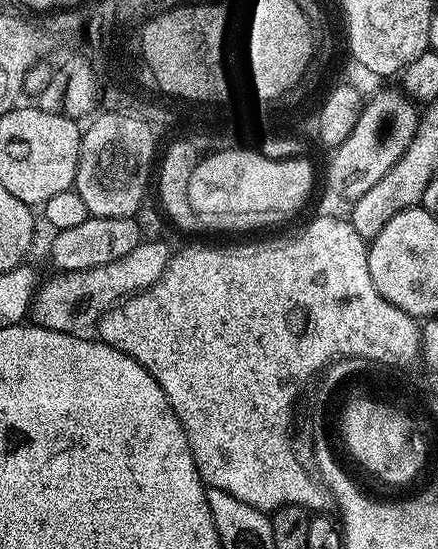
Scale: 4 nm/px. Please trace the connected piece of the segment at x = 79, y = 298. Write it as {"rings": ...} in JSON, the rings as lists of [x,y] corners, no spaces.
{"rings":[[[144,239],[136,248],[129,250],[129,254],[125,254],[125,258],[117,258],[105,266],[93,266],[89,270],[64,272],[58,275],[52,284],[47,285],[44,291],[42,289],[35,298],[33,302],[34,323],[38,324],[40,328],[48,328],[58,332],[86,333],[88,331],[86,328],[94,329],[100,318],[116,304],[126,300],[128,296],[134,296],[151,289],[167,269],[172,255],[172,249],[167,249],[161,241]]]}

